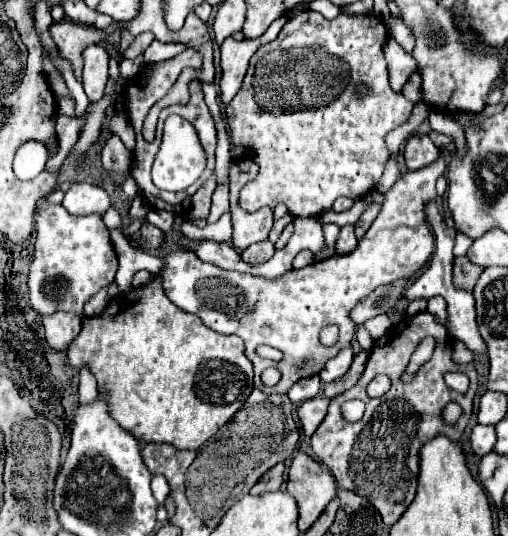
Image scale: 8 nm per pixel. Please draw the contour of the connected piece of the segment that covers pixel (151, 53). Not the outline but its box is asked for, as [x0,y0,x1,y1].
[145,39,185,63]

